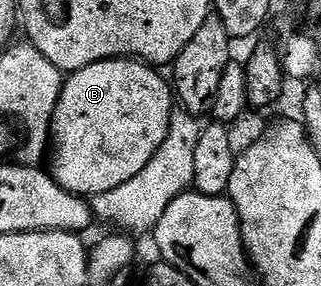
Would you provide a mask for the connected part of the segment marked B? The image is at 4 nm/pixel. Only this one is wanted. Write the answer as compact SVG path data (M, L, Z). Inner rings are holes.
M117 57L115 61L92 63L65 78L54 116L50 118L49 132L52 138L49 168L60 187L90 199L120 187L120 183L128 183L132 175L140 175L140 171L148 167L152 155L156 155L168 135L170 116L176 108L171 82L158 73L161 72L145 61Z

